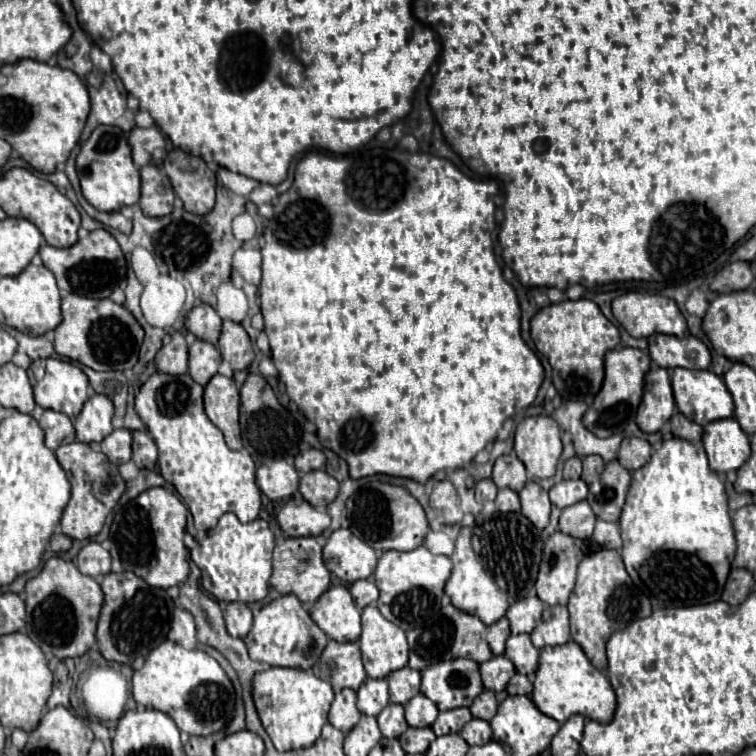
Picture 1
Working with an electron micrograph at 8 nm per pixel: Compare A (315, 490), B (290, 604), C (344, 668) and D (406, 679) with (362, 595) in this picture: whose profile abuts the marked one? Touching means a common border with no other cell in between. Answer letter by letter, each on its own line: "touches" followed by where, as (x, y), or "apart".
A: apart
B: apart
C: apart
D: apart

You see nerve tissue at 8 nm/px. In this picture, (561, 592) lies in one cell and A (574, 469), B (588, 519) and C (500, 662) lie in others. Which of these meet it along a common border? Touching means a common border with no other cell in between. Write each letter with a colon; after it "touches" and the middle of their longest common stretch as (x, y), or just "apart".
A: apart
B: touches (570, 535)
C: apart

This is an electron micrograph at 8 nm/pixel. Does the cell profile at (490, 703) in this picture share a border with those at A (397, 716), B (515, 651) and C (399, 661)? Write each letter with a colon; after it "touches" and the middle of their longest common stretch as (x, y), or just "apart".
A: apart
B: apart
C: apart

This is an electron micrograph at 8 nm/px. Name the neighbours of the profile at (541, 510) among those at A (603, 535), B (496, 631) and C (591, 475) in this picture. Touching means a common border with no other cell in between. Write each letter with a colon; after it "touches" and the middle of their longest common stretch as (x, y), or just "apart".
A: apart
B: apart
C: apart

